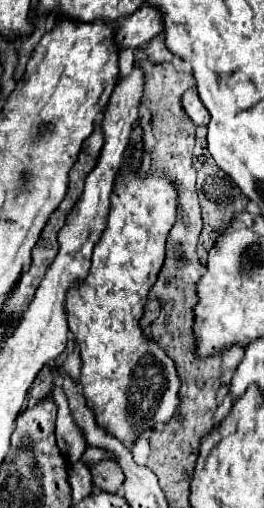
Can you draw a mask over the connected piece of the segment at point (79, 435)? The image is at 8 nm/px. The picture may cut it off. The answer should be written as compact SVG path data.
M60 381L54 385L54 391L52 391L52 397L58 405L58 419L56 419L56 439L58 439L58 447L62 451L62 455L70 461L70 463L76 463L88 443L84 439L84 433L82 429L74 423L72 415L70 415L70 409L68 409L68 401L66 401L66 395L64 395L64 389L60 387Z

